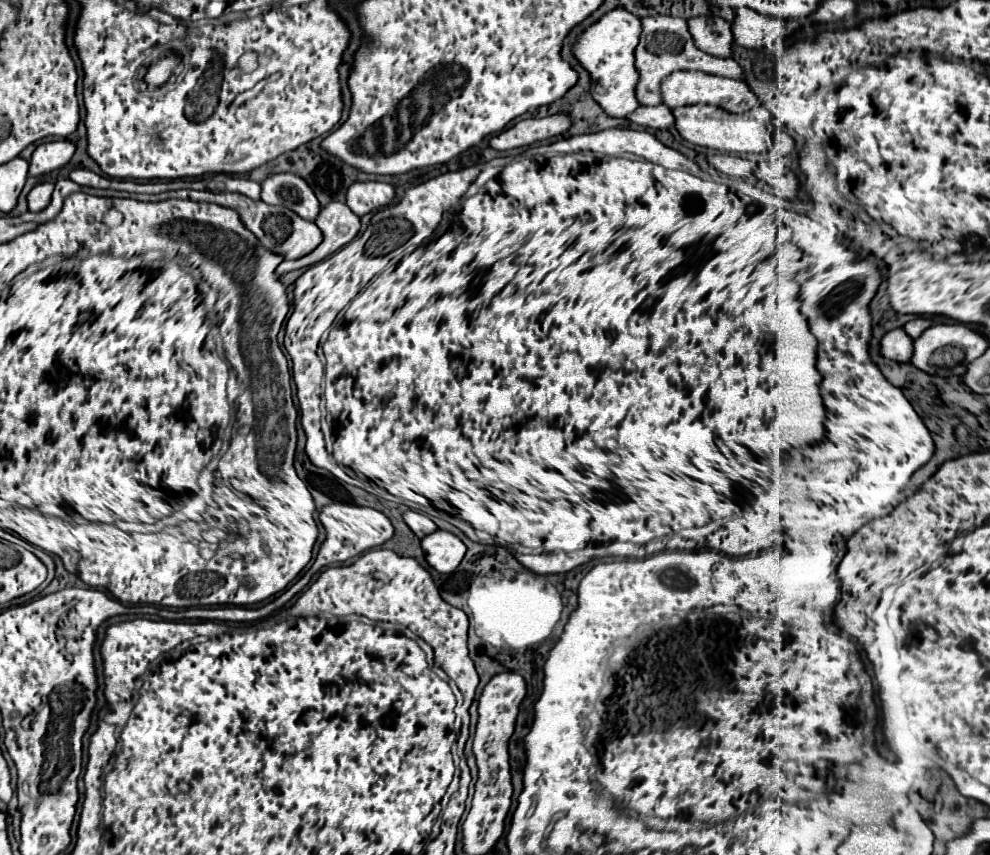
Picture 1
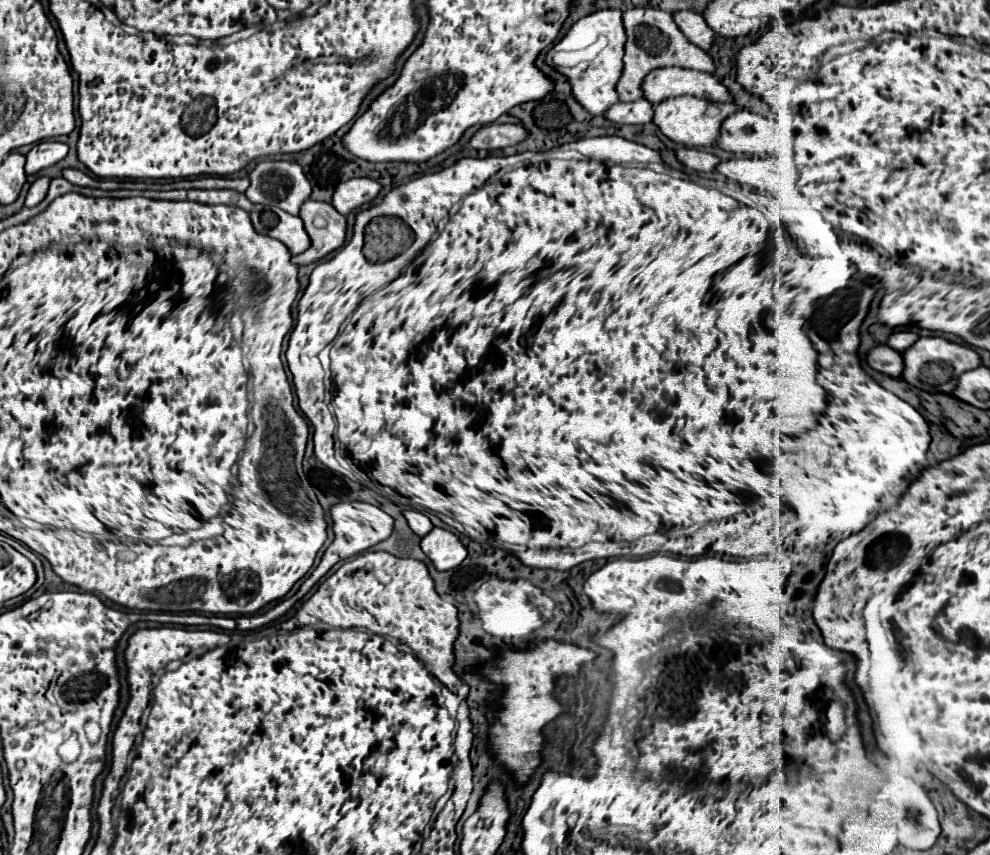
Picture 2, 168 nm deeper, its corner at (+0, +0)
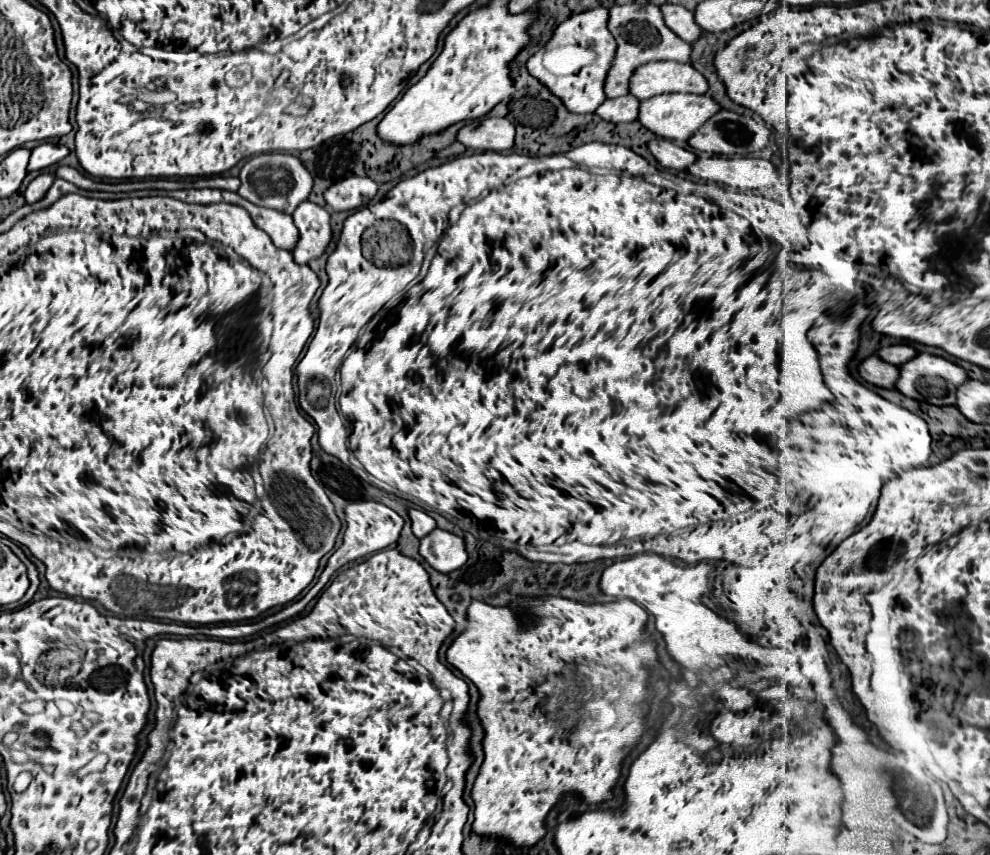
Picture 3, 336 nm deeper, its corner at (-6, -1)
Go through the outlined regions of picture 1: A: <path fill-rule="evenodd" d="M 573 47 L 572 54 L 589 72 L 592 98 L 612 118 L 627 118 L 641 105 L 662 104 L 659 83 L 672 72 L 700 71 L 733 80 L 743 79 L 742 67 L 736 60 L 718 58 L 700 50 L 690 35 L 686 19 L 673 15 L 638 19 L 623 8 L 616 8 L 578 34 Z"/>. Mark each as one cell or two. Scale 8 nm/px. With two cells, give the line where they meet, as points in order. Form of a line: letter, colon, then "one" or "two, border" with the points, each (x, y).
A: two, border (639, 19), (640, 33), (634, 48), (634, 65), (637, 71), (634, 94), (641, 104)

